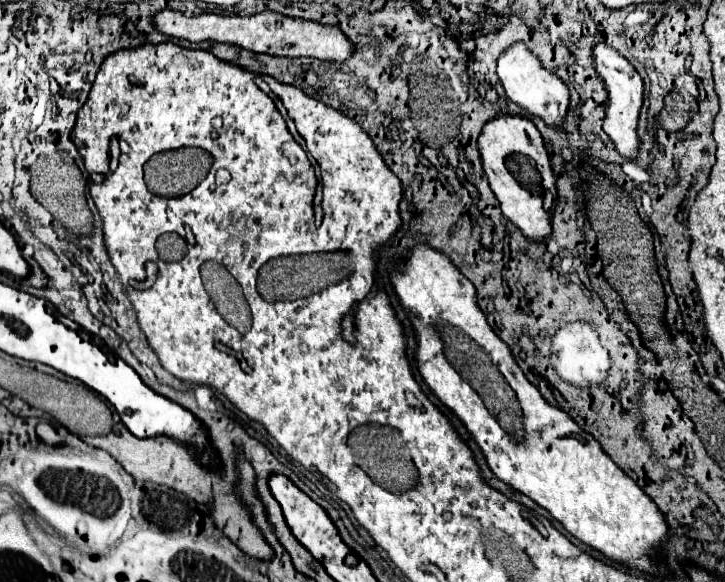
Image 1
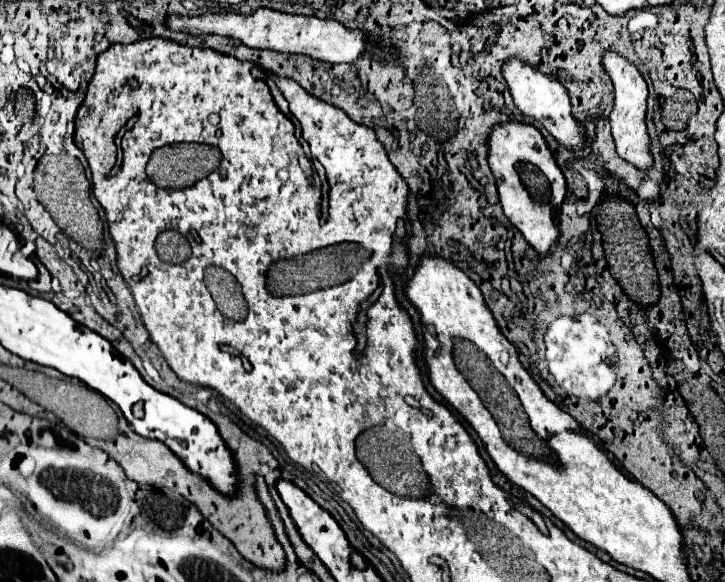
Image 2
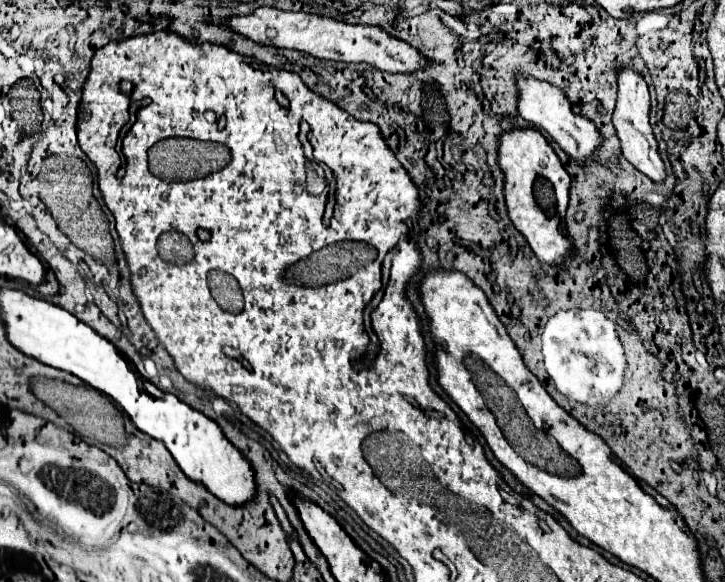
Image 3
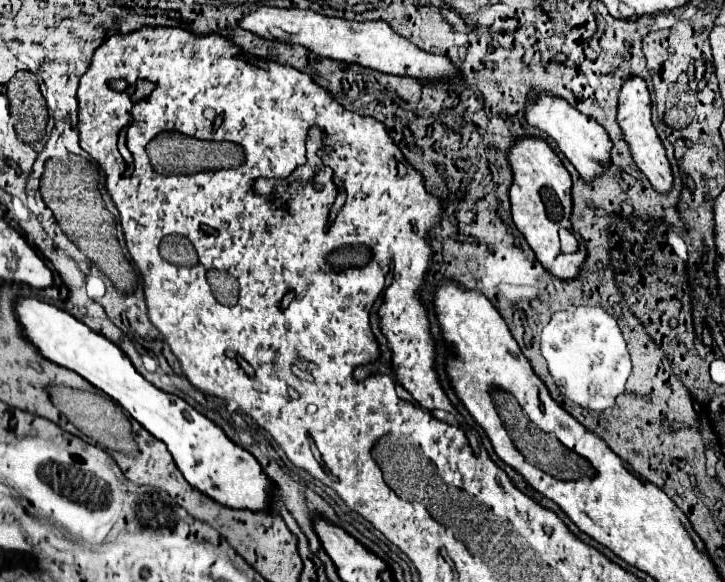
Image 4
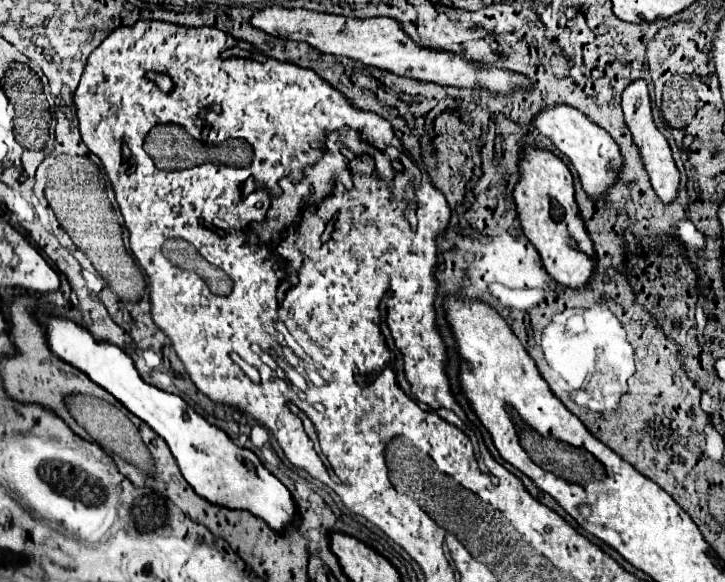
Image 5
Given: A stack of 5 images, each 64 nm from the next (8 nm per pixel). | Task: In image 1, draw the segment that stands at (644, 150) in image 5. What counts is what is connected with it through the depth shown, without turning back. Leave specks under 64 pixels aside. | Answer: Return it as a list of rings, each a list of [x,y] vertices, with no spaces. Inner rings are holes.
[[[598,42],[592,48],[594,54],[594,68],[598,78],[604,82],[604,88],[608,92],[608,104],[606,104],[606,116],[604,116],[604,132],[610,136],[610,140],[616,144],[616,150],[624,158],[634,158],[638,152],[638,114],[642,108],[642,94],[644,94],[644,84],[640,74],[634,70],[634,66],[620,56],[612,46],[606,42]]]

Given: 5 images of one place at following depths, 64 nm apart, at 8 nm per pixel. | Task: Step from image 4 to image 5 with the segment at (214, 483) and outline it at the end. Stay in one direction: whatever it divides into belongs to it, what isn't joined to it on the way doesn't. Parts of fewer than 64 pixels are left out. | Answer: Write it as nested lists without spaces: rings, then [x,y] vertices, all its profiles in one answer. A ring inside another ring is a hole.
[[[34,312],[34,320],[44,330],[48,350],[56,358],[78,368],[94,384],[110,392],[120,404],[124,404],[134,416],[146,422],[170,446],[170,452],[174,454],[184,480],[194,488],[196,494],[224,508],[248,510],[254,516],[264,518],[276,532],[282,532],[284,526],[292,522],[292,516],[296,514],[296,504],[288,488],[262,466],[258,456],[246,448],[236,446],[226,436],[226,432],[204,420],[180,396],[146,384],[140,378],[132,358],[122,348],[110,342],[94,340],[94,336],[84,326],[68,318]],[[230,472],[236,472],[236,488],[230,482]]]

